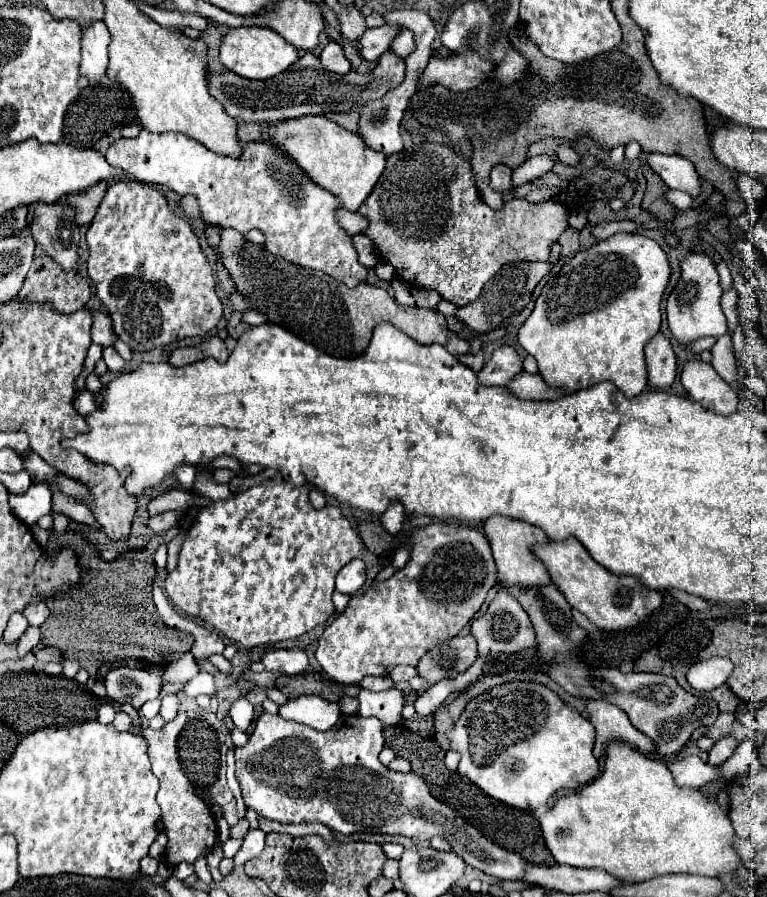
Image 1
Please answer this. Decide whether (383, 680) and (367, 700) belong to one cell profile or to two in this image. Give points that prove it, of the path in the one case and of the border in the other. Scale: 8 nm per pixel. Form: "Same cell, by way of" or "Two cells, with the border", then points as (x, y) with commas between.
Two cells, with the border (361, 688), (369, 689), (370, 691), (375, 692), (387, 691), (388, 689), (393, 688)

